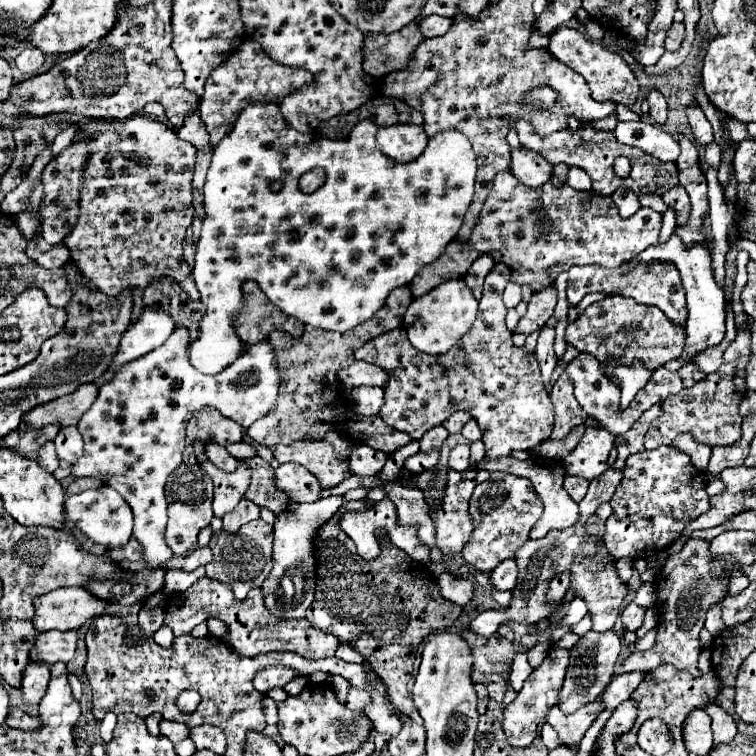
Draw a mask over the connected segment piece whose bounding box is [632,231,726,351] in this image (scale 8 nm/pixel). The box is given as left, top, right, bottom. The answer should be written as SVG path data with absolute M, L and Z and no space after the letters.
M672 231L670 239L664 243L654 243L652 247L648 247L646 251L642 251L638 257L632 259L632 263L644 263L650 261L652 257L660 257L660 259L670 259L676 269L680 271L682 277L682 285L686 291L686 307L688 307L688 319L686 319L686 333L688 333L688 343L692 343L692 347L688 347L688 351L700 351L700 347L710 347L720 343L720 339L724 337L724 293L720 291L720 287L714 281L714 271L712 271L712 251L706 243L694 243L690 247L686 247L682 243L682 239L676 235L676 231Z

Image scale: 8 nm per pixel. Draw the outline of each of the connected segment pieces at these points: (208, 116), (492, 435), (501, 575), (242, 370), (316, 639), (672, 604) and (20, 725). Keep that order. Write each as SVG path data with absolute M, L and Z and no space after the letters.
M244 39L240 47L230 55L230 61L220 65L212 75L208 77L208 87L204 93L204 99L200 101L198 113L204 121L212 147L232 129L232 123L236 121L236 115L248 105L256 101L274 101L280 103L284 95L292 89L300 89L304 83L312 83L312 75L306 69L292 69L288 65L282 65L268 57L268 53L256 43L254 39Z
M494 263L484 283L474 325L460 339L460 345L440 357L416 351L402 327L386 331L354 351L356 359L374 363L394 375L386 385L386 403L380 409L380 417L390 427L408 433L412 439L420 439L454 411L466 409L482 429L488 459L510 457L512 451L520 449L534 449L550 437L554 409L546 389L542 389L536 357L524 347L514 347L512 333L504 325L506 307L502 293L508 281L508 267Z
M506 559L502 561L490 575L490 583L498 589L498 591L512 591L516 587L516 561L514 559Z
M176 327L170 339L158 347L156 351L132 361L128 367L122 367L116 373L112 383L106 383L90 411L86 411L78 423L78 429L84 437L84 455L70 467L74 477L96 477L102 483L114 487L132 507L134 511L134 539L142 545L144 563L148 569L166 567L174 557L170 545L166 543L166 497L164 485L168 475L182 463L182 451L186 441L186 423L196 409L206 405L216 407L224 417L234 419L244 429L248 429L254 421L268 415L270 409L278 405L278 389L280 389L280 371L276 365L276 349L268 339L262 339L246 349L230 367L222 373L210 377L196 371L190 363L182 363L180 345L186 345L190 339L190 331L184 327Z
M208 577L200 579L200 583L196 583L196 587L190 587L188 591L166 599L164 613L166 613L164 625L170 627L176 637L188 635L198 623L202 623L210 617L216 617L216 619L228 623L230 633L228 633L226 643L236 653L246 655L246 657L256 657L260 653L270 653L270 651L292 651L292 653L302 655L304 659L324 659L324 657L332 657L338 647L338 639L334 635L328 635L328 633L312 627L308 623L308 619L268 617L260 589L252 589L244 601L238 601L226 583L216 583Z
M688 539L682 551L670 553L664 567L658 571L658 601L661 604L658 610L658 625L656 625L656 643L652 649L643 652L636 652L625 659L620 668L622 672L642 671L648 672L652 667L658 667L660 663L672 663L674 667L688 671L690 675L698 677L698 633L704 625L706 609L712 603L718 603L726 595L724 583L710 581L708 563L714 559L714 555L708 551L708 541L702 539Z
M12 709L6 723L14 729L34 729L34 727L40 727L40 719L38 717L30 717L26 713L22 713L20 709Z

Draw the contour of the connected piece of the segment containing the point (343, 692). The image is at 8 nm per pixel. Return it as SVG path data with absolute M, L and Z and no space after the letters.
M332 675L330 677L330 687L332 687L334 695L338 695L336 699L340 703L346 703L346 697L348 697L348 691L350 691L350 681L344 679L342 675Z

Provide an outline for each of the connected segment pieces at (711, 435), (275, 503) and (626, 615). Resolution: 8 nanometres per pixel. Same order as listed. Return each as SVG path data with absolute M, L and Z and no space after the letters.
M746 321L738 325L736 339L724 351L724 363L720 365L718 371L706 375L690 389L682 389L680 393L668 397L662 403L662 415L648 429L644 443L646 449L672 445L672 441L682 433L690 433L698 443L710 447L732 445L739 441L742 435L743 418L738 413L738 405L746 393L746 367L750 359L752 359L752 347L750 347L750 329Z
M254 457L248 461L248 465L252 467L252 481L246 491L246 497L252 503L270 509L278 517L288 507L288 503L292 503L290 495L276 487L274 469L270 467L270 463L260 457Z
M628 603L628 605L622 609L620 619L622 619L624 629L636 631L636 629L642 625L642 621L644 621L644 607L638 607L636 603Z

